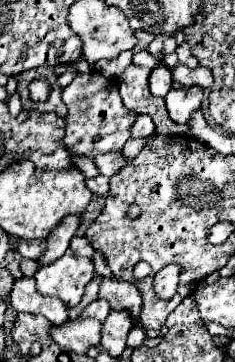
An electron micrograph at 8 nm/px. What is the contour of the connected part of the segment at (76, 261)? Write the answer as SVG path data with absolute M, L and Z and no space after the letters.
M66 251L60 259L56 259L52 265L46 265L44 269L38 269L34 275L38 293L46 297L58 297L68 307L80 303L84 287L92 281L92 277L92 259L74 257L72 251Z

